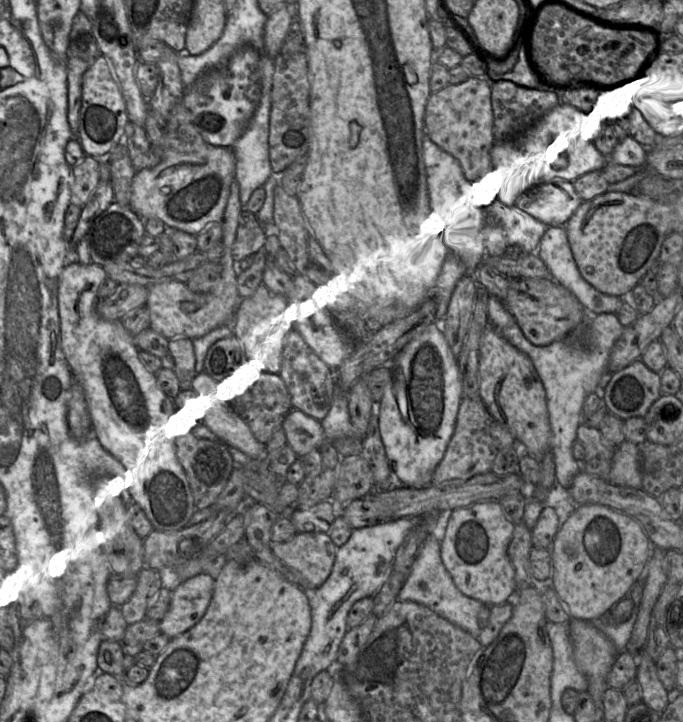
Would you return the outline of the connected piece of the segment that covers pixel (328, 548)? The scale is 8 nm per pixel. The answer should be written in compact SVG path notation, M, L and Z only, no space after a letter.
M298 532L285 542L272 542L274 555L305 581L308 587L316 589L321 586L331 573L337 547L326 532Z

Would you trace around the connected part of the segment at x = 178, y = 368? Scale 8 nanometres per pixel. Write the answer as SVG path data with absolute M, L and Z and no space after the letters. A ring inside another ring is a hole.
M189 339L169 341L170 354L175 363L175 374L184 394L184 400L195 398L193 382L197 376L193 342Z

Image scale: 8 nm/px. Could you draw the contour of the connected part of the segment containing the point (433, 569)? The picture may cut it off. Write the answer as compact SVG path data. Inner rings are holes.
M430 533L421 545L417 556L408 572L407 579L401 588L398 599L413 601L428 607L439 616L465 630L475 638L479 638L481 628L478 614L485 606L482 602L464 595L455 585L441 559L441 543Z

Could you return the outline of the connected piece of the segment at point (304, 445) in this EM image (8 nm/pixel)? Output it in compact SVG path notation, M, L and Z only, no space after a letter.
M291 407L282 422L287 444L295 451L298 457L318 449L323 443L325 433L321 422L302 411Z

